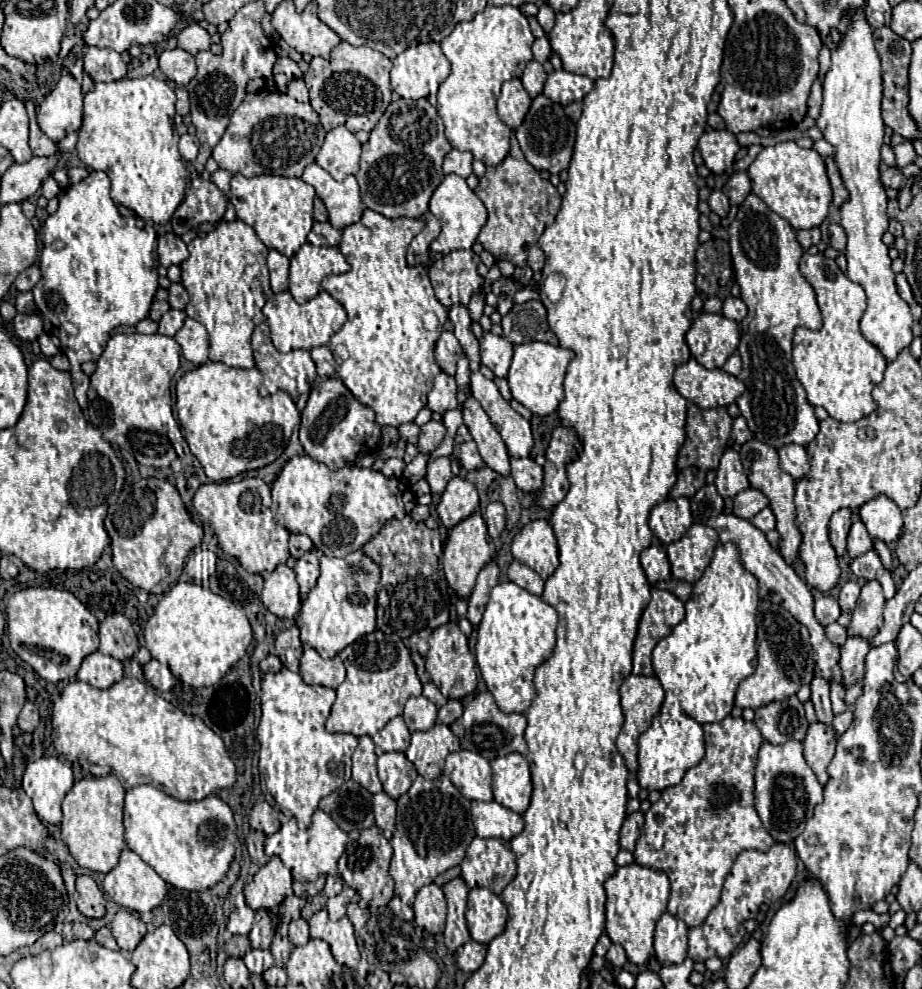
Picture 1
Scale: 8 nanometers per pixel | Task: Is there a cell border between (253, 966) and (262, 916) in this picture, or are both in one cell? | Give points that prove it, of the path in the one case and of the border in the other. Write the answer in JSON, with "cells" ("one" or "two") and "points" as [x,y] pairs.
{"cells":"two","points":[[251,948],[262,950],[270,949]]}

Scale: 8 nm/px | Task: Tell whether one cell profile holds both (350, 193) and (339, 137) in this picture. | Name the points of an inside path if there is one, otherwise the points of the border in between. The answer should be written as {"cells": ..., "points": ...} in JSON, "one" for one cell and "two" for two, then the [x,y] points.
{"cells":"two","points":[[315,161],[316,164],[322,166],[338,182],[344,181],[349,175],[355,175]]}

